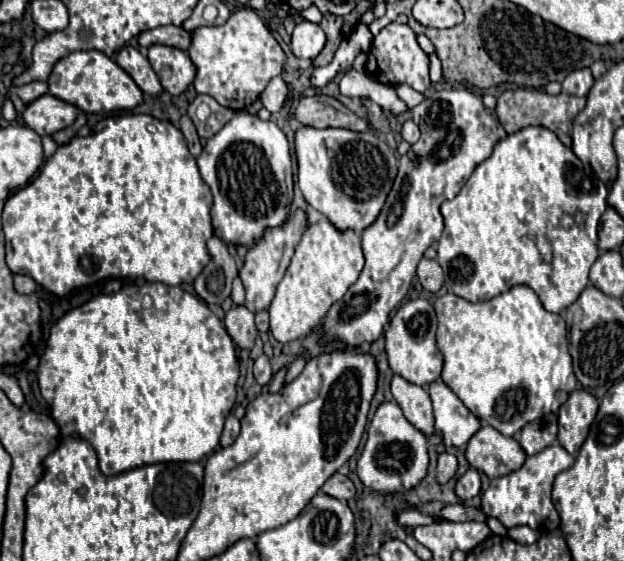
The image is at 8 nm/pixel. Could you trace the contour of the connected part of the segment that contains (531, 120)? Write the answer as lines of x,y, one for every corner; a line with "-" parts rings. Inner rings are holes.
513,89
513,91
505,91
497,97
497,107
495,113
503,125
503,129
507,133
515,133
515,129
523,129
527,125
543,125
547,129
551,129
561,141
563,145
571,147
571,129
573,129
573,119
577,117
577,113
583,109
585,99
579,99
575,95
567,95
567,93
559,93
559,95
549,95
545,91
537,91
537,89

